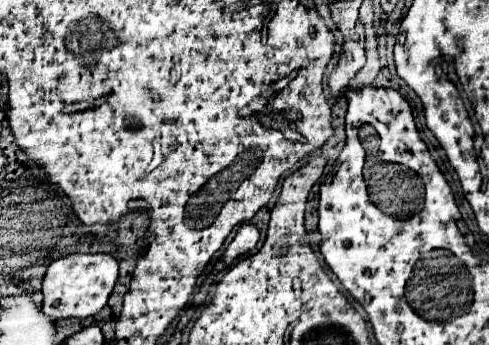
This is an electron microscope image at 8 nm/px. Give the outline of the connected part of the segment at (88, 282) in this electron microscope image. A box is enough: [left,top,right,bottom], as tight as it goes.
[43,253,119,319]

